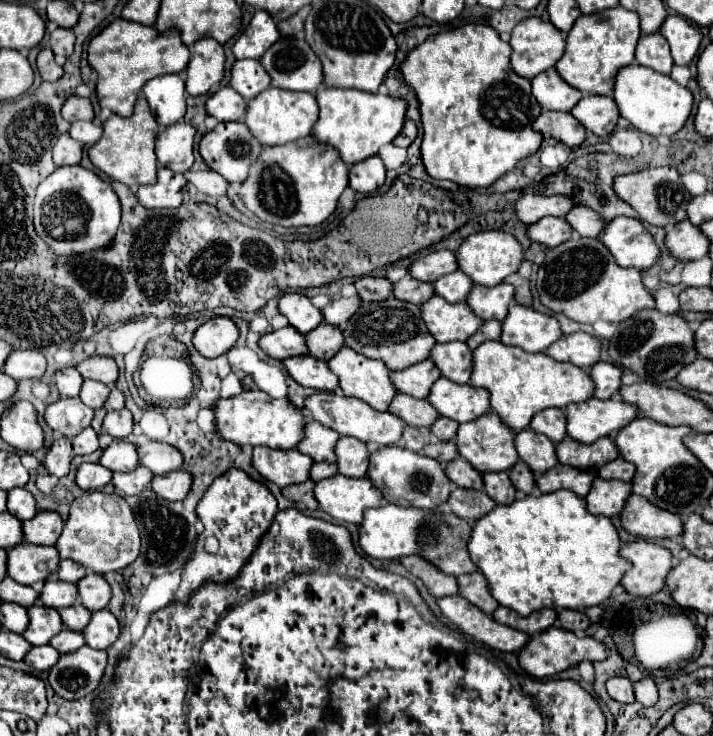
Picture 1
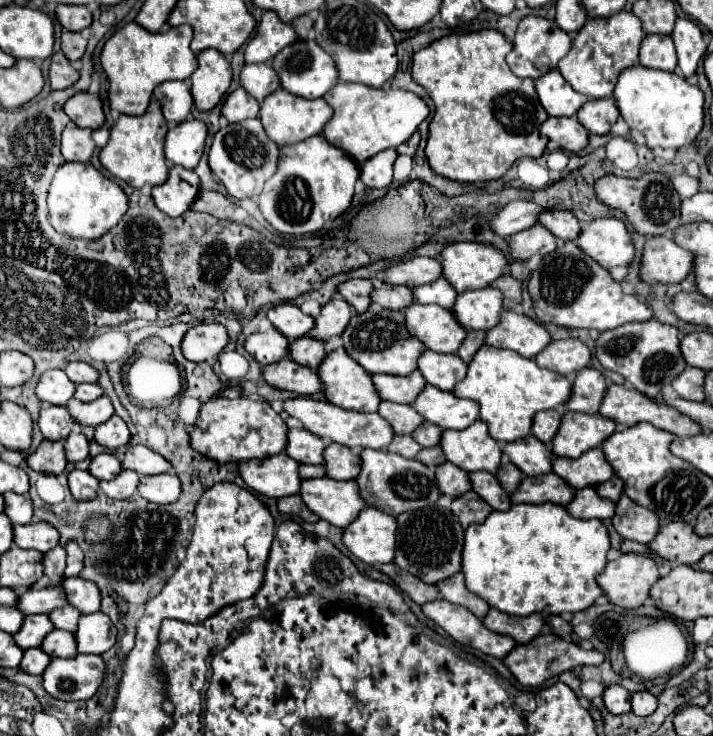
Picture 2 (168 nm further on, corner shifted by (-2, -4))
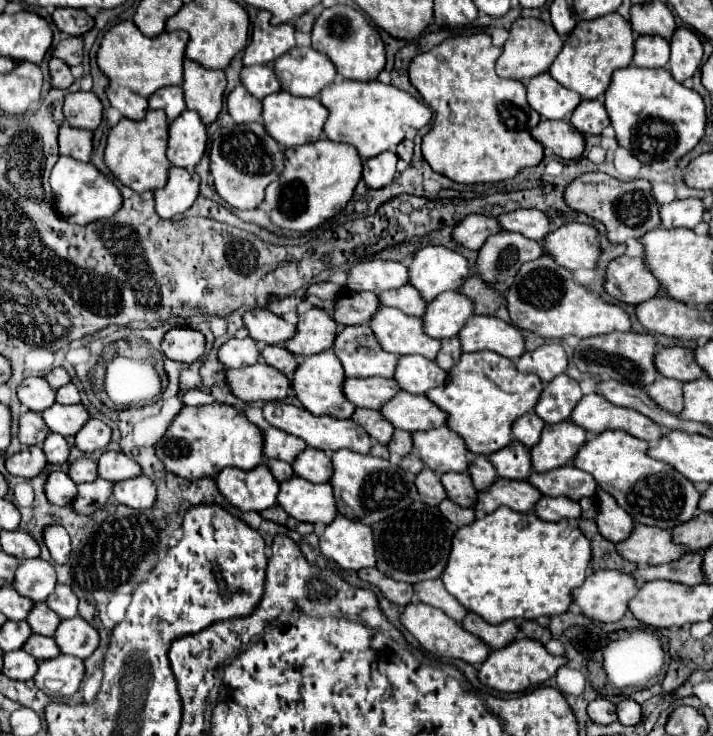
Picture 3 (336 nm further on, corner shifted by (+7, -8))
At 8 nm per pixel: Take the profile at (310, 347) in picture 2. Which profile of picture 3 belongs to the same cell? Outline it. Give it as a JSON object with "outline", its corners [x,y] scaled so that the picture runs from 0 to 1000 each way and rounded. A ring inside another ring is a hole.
{"outline":[[[369,470],[366,484],[374,495],[394,503],[403,514],[408,514],[414,508],[414,500],[419,497],[417,486],[408,484],[408,478],[403,478],[403,473],[397,473],[397,470]]]}

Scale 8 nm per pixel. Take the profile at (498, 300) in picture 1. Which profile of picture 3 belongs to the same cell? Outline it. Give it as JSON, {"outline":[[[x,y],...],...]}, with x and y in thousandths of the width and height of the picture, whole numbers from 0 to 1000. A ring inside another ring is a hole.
{"outline":[[[621,397],[599,416],[599,424],[593,429],[596,451],[616,462],[641,457],[663,427],[663,408],[655,408],[655,402],[649,402],[647,397]]]}

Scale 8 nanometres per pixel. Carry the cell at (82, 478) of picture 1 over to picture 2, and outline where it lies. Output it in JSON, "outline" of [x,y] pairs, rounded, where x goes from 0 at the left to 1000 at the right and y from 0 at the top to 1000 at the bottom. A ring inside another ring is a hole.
{"outline":[[[101,639],[95,644],[95,660],[107,679],[132,679],[140,668],[137,652],[118,639]]]}

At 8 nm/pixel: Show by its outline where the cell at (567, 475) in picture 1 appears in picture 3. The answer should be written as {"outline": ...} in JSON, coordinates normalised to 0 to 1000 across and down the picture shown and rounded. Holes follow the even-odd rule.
{"outline":[[[700,649],[689,663],[672,668],[672,682],[666,693],[686,698],[694,696],[700,688],[714,688],[722,696],[748,696],[753,679],[759,677],[762,671],[742,655]]]}

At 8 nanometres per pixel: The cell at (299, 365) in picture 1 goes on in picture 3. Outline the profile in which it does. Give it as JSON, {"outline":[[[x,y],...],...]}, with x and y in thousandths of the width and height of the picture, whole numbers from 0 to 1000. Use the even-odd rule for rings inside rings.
{"outline":[[[369,489],[349,500],[318,503],[318,524],[344,546],[388,546],[403,541],[408,530],[405,514],[377,495],[369,495]]]}

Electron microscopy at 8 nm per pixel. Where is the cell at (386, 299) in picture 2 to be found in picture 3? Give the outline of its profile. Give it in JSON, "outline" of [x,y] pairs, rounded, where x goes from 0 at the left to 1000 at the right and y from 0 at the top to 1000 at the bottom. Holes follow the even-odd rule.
{"outline":[[[484,397],[464,424],[470,438],[489,440],[515,440],[518,432],[534,418],[532,402],[526,397]]]}

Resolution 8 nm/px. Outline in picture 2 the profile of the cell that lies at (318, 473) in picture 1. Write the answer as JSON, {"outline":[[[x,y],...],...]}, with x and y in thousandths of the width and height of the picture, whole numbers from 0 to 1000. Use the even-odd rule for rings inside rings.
{"outline":[[[421,630],[418,636],[421,649],[443,649],[443,647],[454,647],[454,636],[452,633],[435,633],[435,630]]]}

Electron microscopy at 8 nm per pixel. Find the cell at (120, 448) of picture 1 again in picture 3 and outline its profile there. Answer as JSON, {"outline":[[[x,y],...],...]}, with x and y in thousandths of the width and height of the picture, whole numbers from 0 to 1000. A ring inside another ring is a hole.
{"outline":[[[111,622],[100,630],[97,636],[97,647],[102,655],[114,658],[114,655],[128,655],[136,652],[136,641],[133,641],[133,628],[128,622]]]}

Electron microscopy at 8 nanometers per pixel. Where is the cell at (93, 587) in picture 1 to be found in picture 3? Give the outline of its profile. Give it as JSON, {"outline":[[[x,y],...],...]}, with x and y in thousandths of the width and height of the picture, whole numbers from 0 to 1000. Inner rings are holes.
{"outline":[[[80,793],[80,799],[74,802],[74,807],[66,813],[66,821],[88,842],[108,837],[108,821],[111,821],[111,815],[108,815],[105,804],[100,804],[100,799],[94,799],[94,793]]]}

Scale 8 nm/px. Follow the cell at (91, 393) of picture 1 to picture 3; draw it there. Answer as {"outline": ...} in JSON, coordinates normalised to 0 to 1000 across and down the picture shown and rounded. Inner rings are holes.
{"outline":[[[94,522],[94,524],[86,524],[80,530],[80,546],[83,549],[97,549],[97,546],[114,546],[114,538],[111,538],[111,530],[105,527],[105,522]]]}

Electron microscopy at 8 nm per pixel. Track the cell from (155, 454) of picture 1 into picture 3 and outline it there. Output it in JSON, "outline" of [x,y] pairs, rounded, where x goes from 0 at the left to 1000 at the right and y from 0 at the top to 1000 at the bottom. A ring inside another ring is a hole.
{"outline":[[[144,614],[144,620],[136,625],[136,636],[139,636],[139,647],[156,655],[178,652],[201,644],[195,630],[173,614]]]}

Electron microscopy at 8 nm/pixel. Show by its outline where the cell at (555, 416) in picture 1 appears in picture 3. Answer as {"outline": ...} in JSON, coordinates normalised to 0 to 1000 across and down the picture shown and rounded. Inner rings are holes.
{"outline":[[[739,560],[728,571],[722,571],[719,592],[728,601],[734,601],[739,609],[748,609],[759,595],[762,579],[764,579],[764,573],[756,571],[756,565],[750,565],[750,560]]]}

